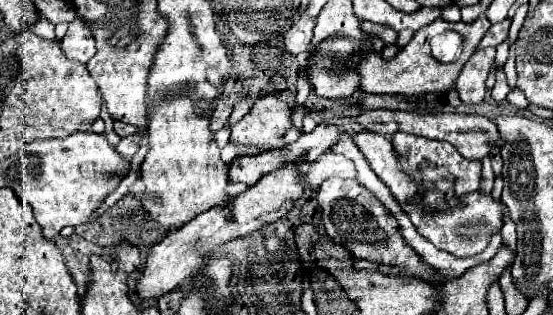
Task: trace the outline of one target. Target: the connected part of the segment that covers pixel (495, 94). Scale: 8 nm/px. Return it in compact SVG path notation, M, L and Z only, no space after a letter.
M496 68L494 70L494 74L496 74L496 84L494 84L494 88L492 88L492 98L496 100L496 102L502 102L504 98L506 98L506 94L508 94L508 82L506 82L506 74L504 74L504 68Z

